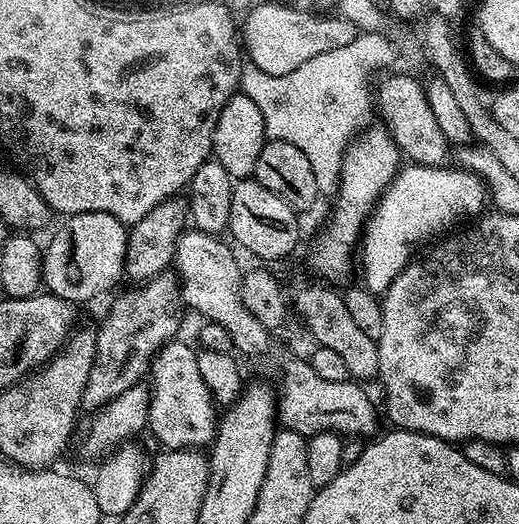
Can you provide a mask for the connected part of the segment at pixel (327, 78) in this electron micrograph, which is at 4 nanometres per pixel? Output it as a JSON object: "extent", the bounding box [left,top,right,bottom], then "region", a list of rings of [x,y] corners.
{"extent":[239,34,396,196],"region":[[[357,34],[350,45],[342,49],[330,49],[326,53],[318,53],[306,65],[298,65],[285,75],[271,75],[266,69],[258,69],[251,61],[245,62],[240,68],[239,90],[254,105],[258,105],[264,122],[264,134],[268,139],[278,141],[290,141],[309,159],[314,169],[314,181],[318,181],[320,195],[331,196],[340,185],[340,170],[344,160],[344,151],[348,144],[356,138],[358,132],[365,126],[364,118],[368,115],[368,103],[370,107],[370,87],[364,80],[364,71],[371,67],[380,67],[383,63],[396,63],[396,45],[387,40],[385,36]]]}

